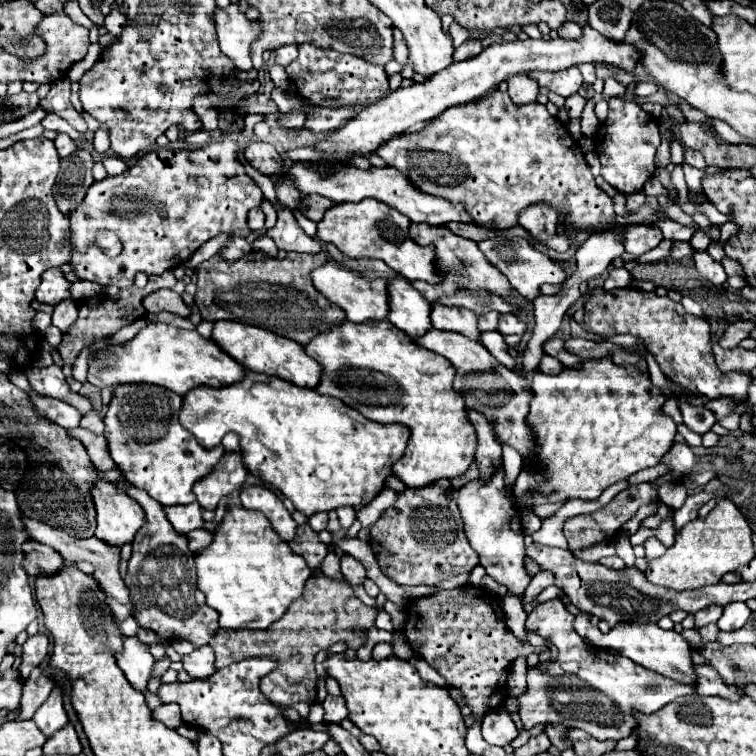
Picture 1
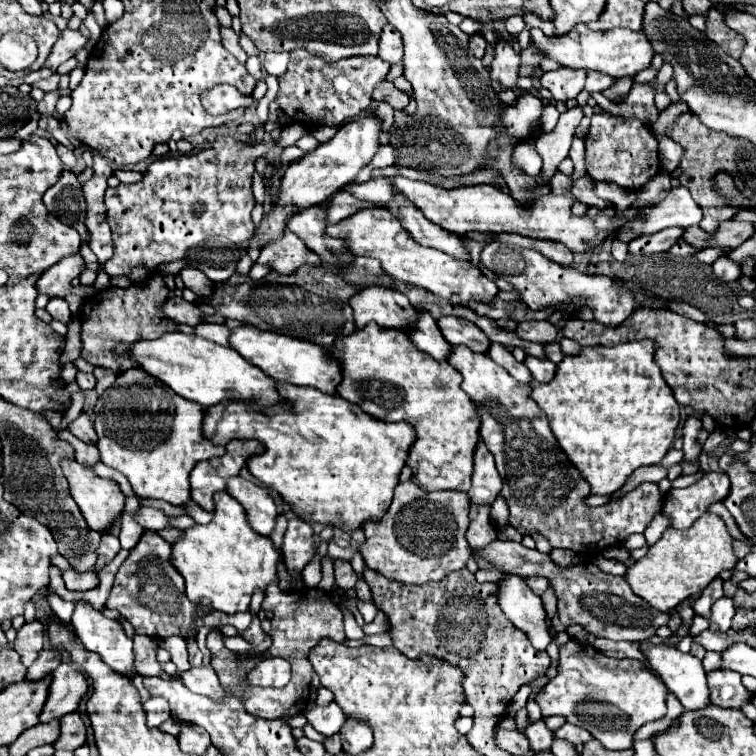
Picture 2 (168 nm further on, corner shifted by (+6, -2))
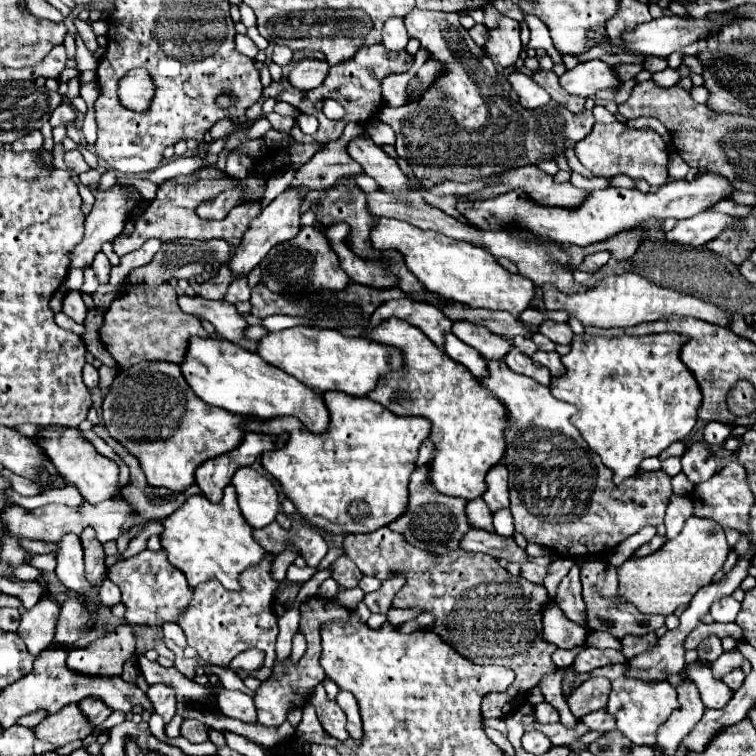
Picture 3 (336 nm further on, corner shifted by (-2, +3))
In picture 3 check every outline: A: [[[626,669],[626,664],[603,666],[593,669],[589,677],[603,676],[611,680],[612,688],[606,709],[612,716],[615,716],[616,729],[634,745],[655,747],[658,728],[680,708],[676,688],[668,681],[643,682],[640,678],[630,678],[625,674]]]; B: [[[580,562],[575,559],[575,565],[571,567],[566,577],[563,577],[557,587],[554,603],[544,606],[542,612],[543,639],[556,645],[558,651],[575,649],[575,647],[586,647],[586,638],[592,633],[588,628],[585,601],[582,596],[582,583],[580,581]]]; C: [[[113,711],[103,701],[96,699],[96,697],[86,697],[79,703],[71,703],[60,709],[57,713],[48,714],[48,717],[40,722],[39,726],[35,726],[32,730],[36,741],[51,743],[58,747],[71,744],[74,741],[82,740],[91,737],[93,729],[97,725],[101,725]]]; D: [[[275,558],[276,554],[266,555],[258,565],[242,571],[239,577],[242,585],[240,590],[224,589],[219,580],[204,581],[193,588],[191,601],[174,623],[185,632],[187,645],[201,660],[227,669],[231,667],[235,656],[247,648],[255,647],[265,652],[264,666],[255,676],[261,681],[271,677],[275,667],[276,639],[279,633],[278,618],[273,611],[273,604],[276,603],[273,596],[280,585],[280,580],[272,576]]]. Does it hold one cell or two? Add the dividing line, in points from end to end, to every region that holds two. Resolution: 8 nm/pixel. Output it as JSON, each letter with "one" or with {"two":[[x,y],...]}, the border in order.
{"A":"one","B":{"two":[[553,603],[568,618],[578,623],[588,633]]},"C":{"two":[[78,703],[78,707],[83,714],[96,725]]},"D":"one"}

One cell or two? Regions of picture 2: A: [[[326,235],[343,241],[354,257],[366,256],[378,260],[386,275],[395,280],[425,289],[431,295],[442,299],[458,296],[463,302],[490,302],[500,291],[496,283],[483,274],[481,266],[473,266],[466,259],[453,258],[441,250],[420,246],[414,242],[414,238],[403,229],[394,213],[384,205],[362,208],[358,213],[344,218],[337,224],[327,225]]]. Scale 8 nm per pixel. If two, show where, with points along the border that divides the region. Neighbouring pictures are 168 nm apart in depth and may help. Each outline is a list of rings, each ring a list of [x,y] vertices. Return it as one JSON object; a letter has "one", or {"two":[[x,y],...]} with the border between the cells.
{"A":"one"}

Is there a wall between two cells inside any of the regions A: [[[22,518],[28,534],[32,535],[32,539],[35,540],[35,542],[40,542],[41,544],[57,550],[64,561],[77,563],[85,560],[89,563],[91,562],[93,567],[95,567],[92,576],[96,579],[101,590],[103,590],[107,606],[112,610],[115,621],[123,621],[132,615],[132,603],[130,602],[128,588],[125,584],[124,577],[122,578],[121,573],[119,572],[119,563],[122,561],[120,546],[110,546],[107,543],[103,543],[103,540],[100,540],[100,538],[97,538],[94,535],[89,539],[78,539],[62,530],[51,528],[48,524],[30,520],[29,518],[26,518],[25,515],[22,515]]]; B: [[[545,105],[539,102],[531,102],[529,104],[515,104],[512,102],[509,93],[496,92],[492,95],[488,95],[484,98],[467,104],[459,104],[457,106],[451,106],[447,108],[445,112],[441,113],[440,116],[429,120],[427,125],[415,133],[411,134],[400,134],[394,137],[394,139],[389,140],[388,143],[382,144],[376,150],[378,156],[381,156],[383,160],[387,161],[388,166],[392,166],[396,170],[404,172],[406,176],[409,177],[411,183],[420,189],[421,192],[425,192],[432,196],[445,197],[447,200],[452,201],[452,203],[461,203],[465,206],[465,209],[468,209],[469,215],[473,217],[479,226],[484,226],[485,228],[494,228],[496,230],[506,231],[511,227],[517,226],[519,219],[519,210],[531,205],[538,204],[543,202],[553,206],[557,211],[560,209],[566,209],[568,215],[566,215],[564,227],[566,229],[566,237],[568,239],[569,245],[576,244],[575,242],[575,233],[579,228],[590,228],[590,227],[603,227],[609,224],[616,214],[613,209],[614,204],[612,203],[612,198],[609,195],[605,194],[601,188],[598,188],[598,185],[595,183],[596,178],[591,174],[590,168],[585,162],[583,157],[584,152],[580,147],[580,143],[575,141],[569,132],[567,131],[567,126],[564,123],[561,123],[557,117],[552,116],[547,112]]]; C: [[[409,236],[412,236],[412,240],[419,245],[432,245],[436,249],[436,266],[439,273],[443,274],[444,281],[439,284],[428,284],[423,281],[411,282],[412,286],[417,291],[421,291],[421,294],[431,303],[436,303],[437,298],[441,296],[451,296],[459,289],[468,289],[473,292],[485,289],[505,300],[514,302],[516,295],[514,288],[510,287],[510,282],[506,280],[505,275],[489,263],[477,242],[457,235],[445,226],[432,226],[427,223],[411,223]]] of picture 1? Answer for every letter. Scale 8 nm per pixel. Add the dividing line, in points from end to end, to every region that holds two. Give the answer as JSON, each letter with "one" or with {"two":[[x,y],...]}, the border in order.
{"A":"one","B":"one","C":"one"}

